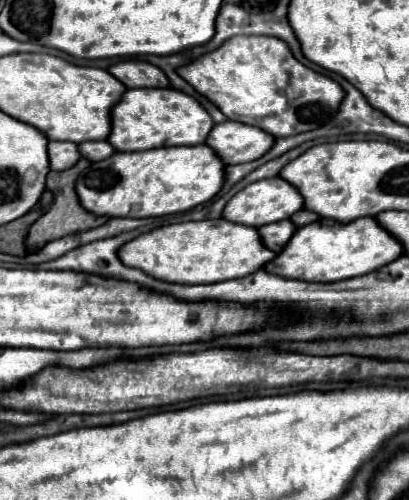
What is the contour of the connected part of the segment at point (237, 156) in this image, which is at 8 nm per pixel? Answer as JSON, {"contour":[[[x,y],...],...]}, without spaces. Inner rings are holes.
{"contour":[[[226,121],[210,131],[206,145],[214,147],[226,165],[236,165],[260,159],[274,145],[274,137],[258,127]]]}

